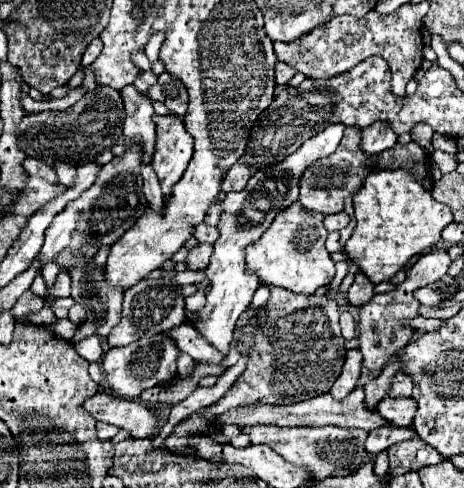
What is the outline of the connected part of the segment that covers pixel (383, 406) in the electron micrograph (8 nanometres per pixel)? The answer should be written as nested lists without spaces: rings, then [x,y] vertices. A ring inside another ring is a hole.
[[[384,396],[376,404],[376,412],[380,416],[384,416],[386,420],[390,420],[394,426],[410,426],[412,418],[414,418],[414,412],[416,412],[416,404],[410,398]]]

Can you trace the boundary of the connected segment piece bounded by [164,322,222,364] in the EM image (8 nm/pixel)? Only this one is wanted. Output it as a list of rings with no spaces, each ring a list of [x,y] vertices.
[[[182,322],[180,326],[166,330],[164,334],[170,336],[170,340],[174,340],[178,350],[190,354],[196,362],[206,362],[206,364],[222,362],[222,356],[218,356],[218,350],[212,344],[206,344],[204,336],[196,332],[196,328],[190,326],[188,322]]]

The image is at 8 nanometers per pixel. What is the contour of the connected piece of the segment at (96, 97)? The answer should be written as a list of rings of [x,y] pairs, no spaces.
[[[100,86],[94,92],[84,94],[72,108],[64,112],[38,112],[26,114],[18,124],[18,148],[38,160],[46,160],[46,164],[54,164],[58,160],[76,160],[86,164],[94,160],[102,150],[108,150],[122,136],[124,124],[124,104],[120,92],[110,86]]]

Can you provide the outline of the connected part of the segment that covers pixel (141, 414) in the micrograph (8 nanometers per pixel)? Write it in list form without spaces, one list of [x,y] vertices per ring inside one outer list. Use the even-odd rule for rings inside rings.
[[[96,392],[84,400],[84,410],[96,420],[124,428],[132,438],[150,438],[158,430],[158,420],[150,408],[138,400],[116,398],[110,392]]]

